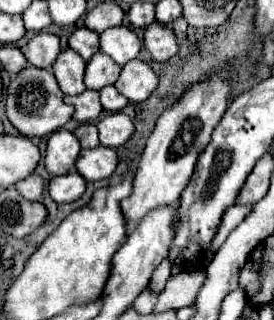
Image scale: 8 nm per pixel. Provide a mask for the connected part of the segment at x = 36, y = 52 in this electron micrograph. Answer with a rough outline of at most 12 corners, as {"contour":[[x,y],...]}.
{"contour":[[35,34],[21,50],[29,64],[51,68],[61,48],[55,34]]}

